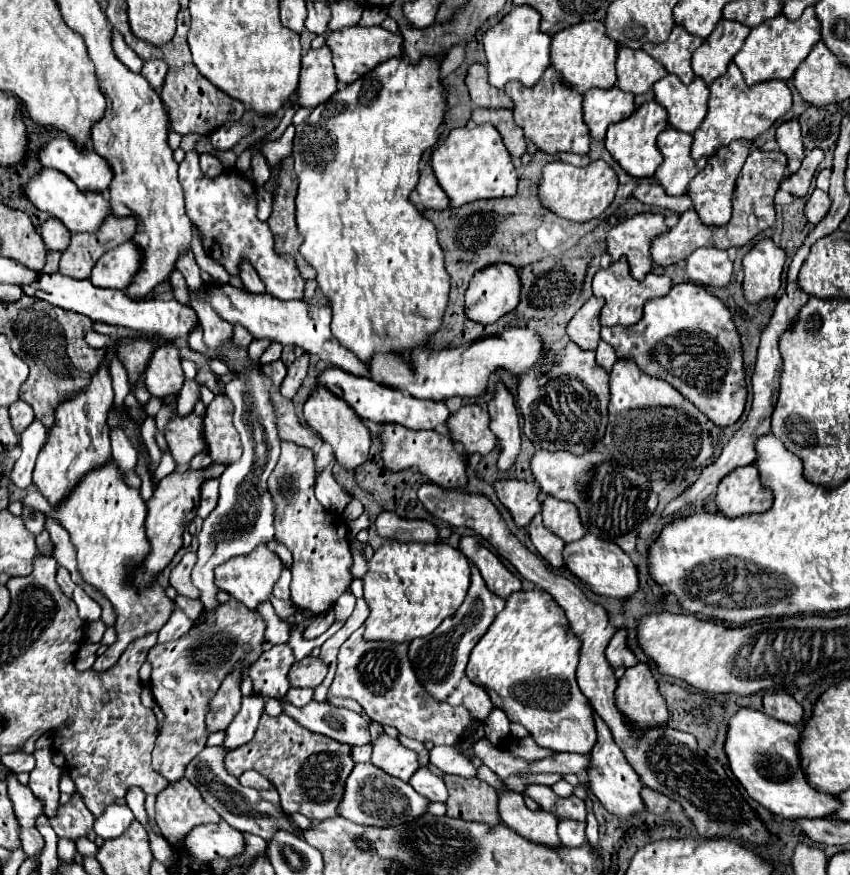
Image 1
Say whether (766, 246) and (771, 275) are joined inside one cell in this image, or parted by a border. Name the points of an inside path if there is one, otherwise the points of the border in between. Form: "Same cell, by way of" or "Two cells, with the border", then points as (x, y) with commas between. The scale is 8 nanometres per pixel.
Same cell, by way of (771, 268)

